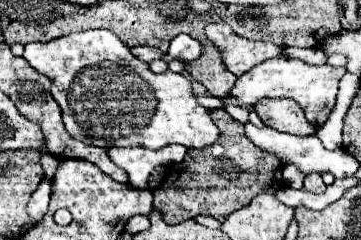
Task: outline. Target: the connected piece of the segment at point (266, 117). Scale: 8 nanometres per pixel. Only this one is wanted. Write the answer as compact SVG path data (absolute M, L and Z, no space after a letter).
M291 99L261 101L259 105L255 105L255 113L267 127L273 127L281 133L293 133L299 137L315 135L315 127L305 119L303 109Z

